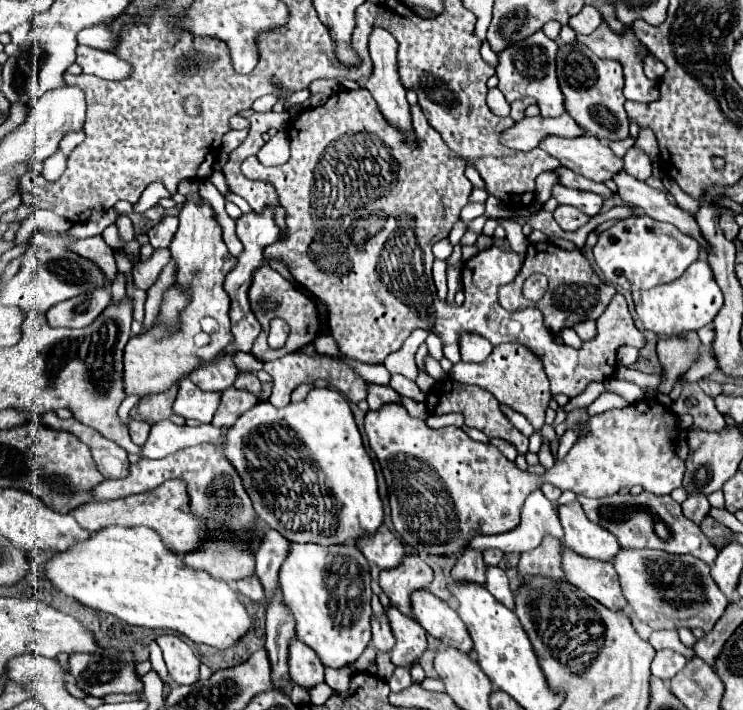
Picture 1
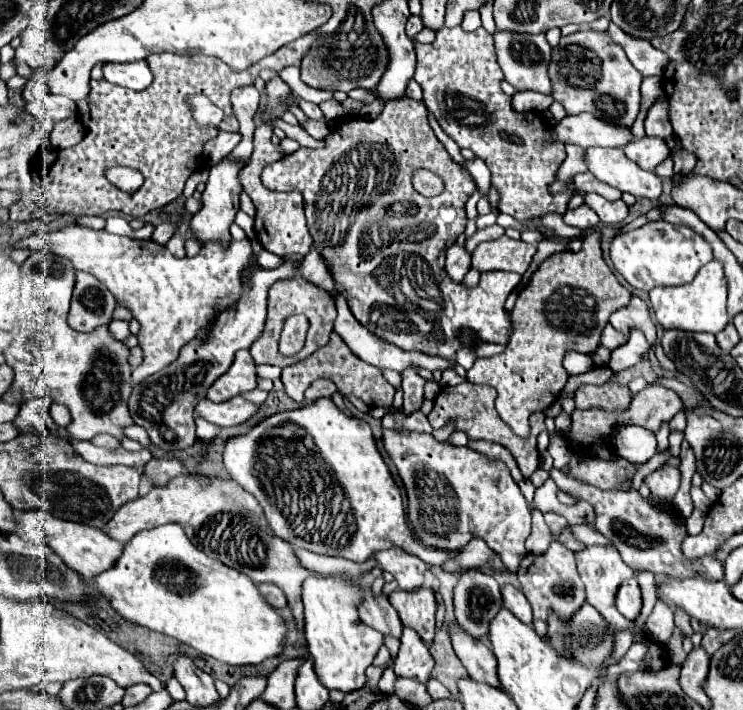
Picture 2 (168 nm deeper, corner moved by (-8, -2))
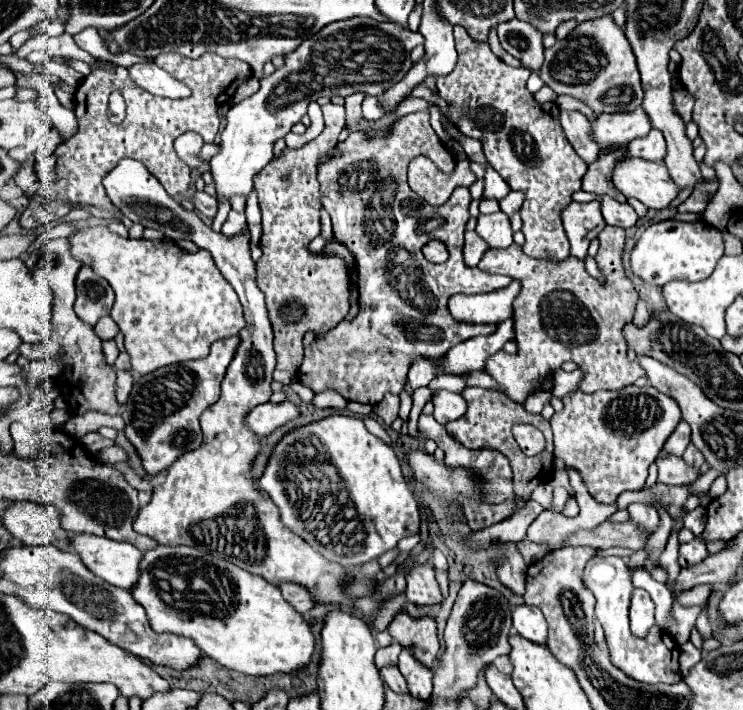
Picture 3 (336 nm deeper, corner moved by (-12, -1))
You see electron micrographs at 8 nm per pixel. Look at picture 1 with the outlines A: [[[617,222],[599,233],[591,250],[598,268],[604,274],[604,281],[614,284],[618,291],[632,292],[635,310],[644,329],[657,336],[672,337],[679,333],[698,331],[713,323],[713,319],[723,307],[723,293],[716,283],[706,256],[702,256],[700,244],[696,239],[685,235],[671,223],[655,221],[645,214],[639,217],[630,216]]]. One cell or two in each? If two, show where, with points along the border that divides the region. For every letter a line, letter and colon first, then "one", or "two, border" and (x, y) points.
A: two, border (702, 256), (677, 278), (663, 284), (657, 284), (651, 288), (632, 292)

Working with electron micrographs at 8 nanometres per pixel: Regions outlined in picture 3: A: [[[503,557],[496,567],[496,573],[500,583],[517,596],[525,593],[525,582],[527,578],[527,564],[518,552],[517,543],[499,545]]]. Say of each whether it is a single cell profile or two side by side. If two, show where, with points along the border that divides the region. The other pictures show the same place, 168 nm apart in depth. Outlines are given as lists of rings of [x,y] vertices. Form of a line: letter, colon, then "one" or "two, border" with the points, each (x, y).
A: one

